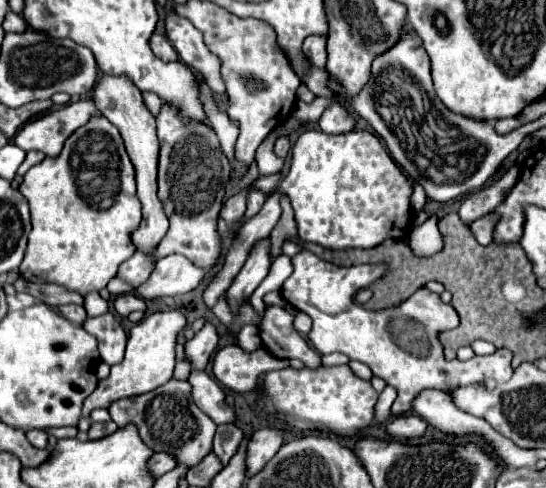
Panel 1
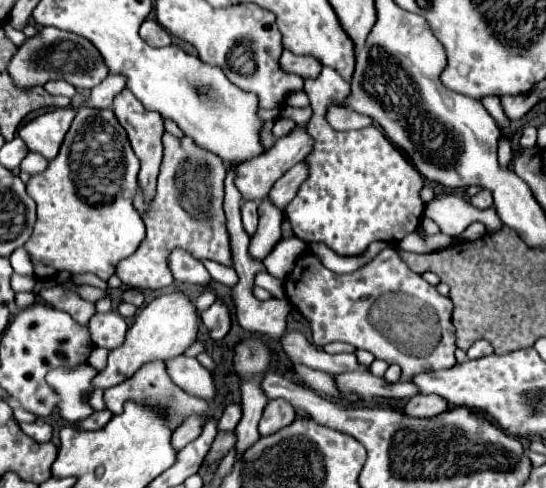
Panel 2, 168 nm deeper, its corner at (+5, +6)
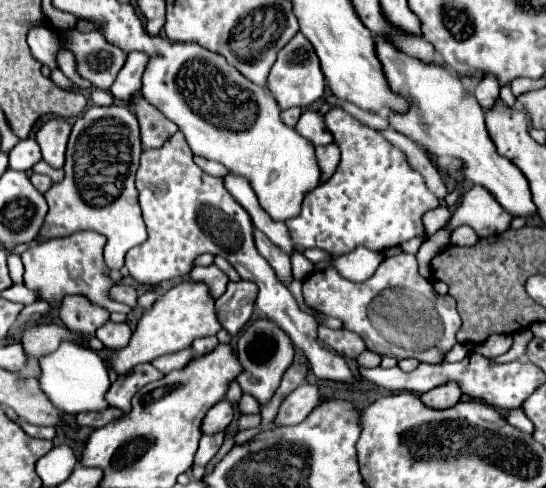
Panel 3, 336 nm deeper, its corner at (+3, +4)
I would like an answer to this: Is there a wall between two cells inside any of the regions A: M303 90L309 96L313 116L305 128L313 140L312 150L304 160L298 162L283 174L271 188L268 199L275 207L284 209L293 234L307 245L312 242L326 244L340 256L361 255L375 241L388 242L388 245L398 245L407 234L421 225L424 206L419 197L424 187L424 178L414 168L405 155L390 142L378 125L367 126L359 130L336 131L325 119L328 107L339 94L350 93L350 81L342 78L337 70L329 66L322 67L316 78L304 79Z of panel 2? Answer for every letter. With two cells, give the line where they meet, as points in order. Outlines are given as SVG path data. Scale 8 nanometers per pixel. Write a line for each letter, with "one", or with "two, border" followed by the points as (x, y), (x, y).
A: two, border (301, 161), (307, 166), (307, 176), (284, 209)

